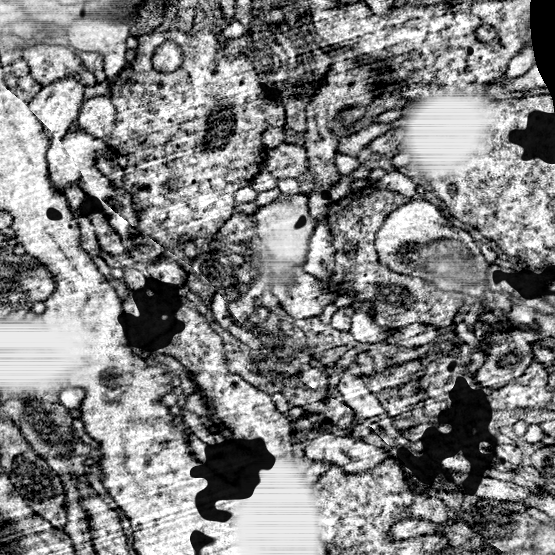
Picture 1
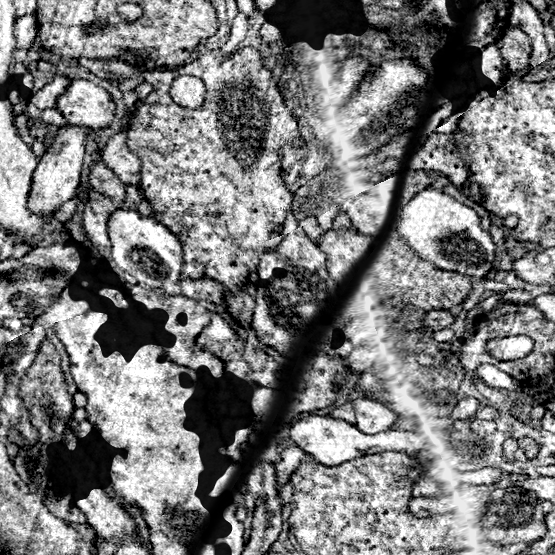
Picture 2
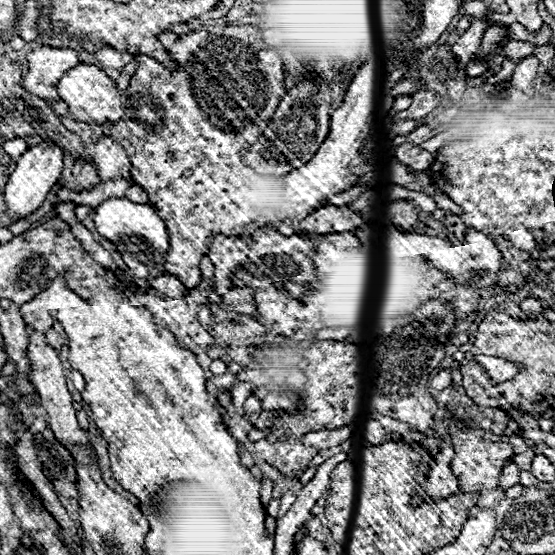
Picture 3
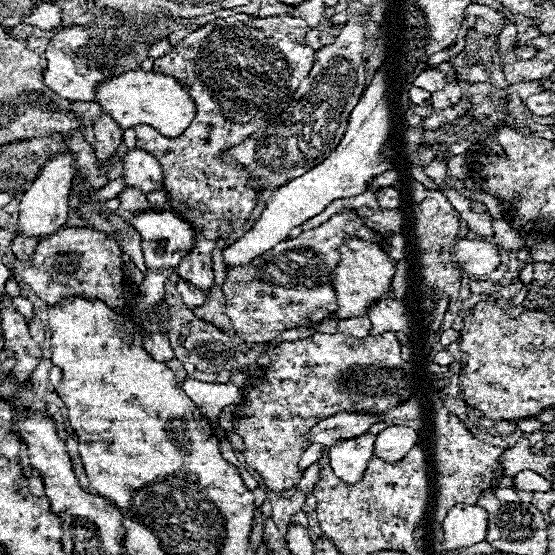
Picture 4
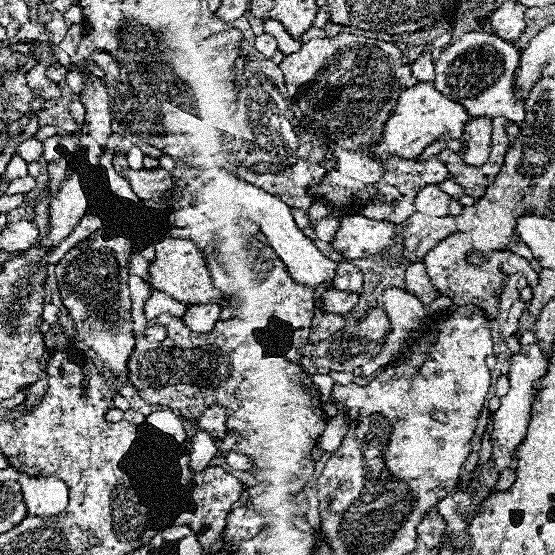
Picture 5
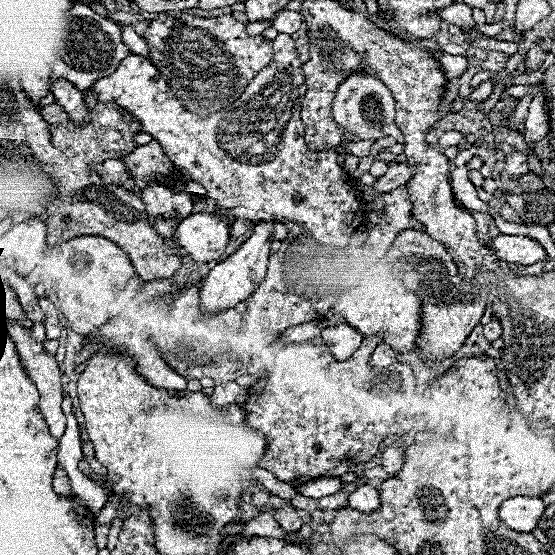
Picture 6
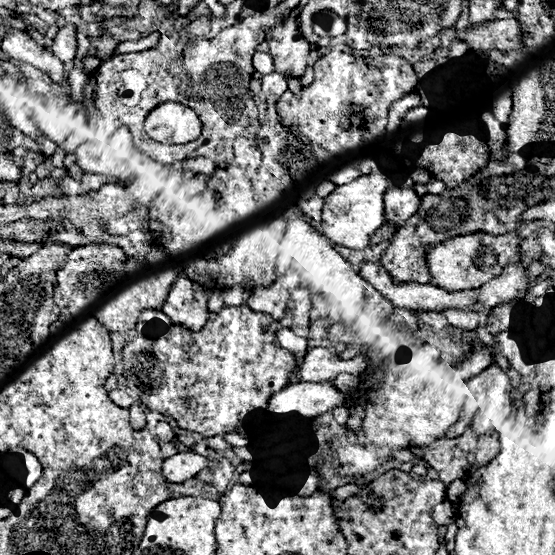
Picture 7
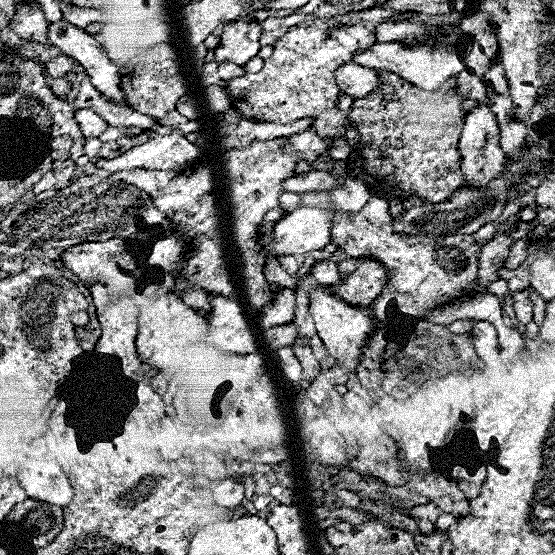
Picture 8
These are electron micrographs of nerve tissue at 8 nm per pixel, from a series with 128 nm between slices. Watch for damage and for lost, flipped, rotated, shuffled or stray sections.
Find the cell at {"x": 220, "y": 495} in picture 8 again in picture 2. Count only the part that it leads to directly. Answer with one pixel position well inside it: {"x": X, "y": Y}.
{"x": 327, "y": 441}

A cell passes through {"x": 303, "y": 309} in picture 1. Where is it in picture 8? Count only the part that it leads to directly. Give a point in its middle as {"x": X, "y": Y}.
{"x": 231, "y": 334}

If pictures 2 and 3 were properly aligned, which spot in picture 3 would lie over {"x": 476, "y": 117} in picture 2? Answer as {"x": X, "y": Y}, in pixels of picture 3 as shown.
{"x": 448, "y": 147}

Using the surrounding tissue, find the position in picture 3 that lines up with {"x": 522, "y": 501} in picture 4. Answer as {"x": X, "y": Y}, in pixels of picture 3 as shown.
{"x": 540, "y": 496}

